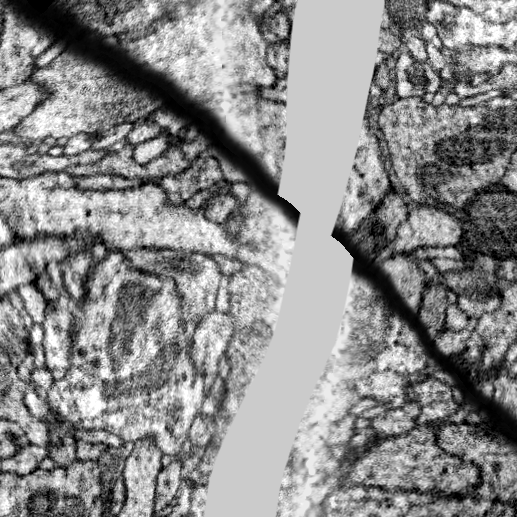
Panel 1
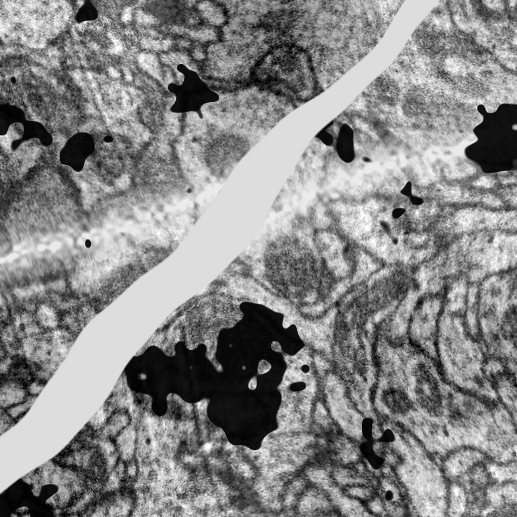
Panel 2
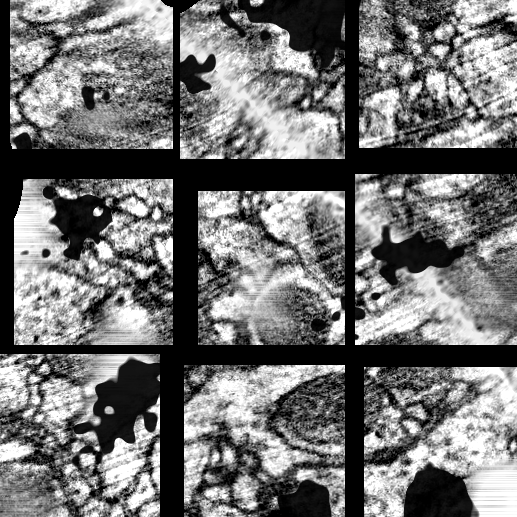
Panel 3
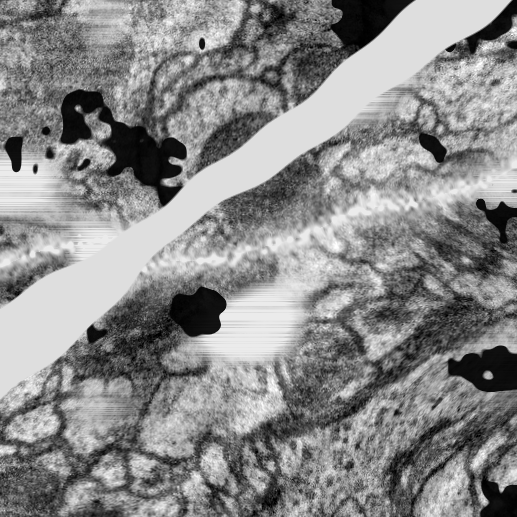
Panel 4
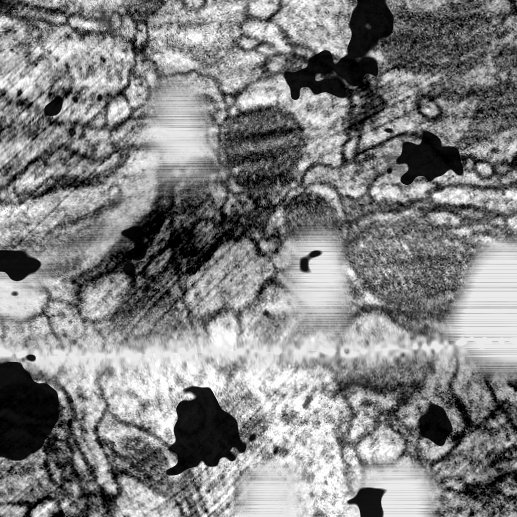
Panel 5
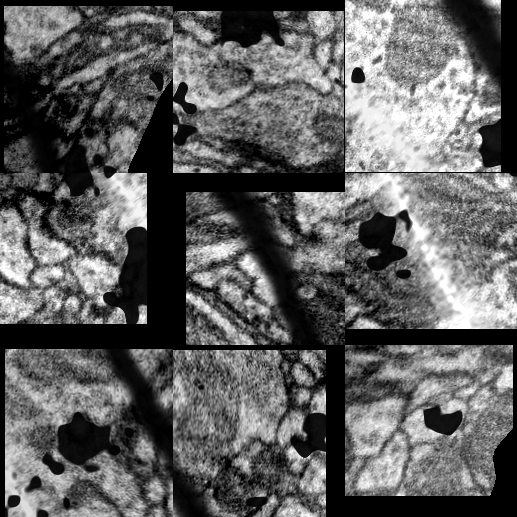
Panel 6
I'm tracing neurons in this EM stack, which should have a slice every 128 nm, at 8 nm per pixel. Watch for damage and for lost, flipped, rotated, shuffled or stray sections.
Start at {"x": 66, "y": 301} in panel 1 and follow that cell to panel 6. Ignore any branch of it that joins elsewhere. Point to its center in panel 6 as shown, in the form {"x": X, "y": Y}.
{"x": 7, "y": 231}

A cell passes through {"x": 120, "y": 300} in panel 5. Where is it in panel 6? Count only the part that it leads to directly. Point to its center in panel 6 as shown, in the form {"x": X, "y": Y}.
{"x": 383, "y": 416}

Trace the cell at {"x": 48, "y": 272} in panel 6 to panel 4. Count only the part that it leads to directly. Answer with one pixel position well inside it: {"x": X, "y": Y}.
{"x": 151, "y": 475}

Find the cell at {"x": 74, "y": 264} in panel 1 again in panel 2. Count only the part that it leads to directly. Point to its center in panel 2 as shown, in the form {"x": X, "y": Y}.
{"x": 422, "y": 332}

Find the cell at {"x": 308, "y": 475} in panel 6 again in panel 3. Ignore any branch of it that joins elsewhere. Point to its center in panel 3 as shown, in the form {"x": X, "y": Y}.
{"x": 458, "y": 94}

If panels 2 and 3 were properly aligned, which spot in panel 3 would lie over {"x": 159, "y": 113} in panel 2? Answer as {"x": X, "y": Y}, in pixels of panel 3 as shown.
{"x": 381, "y": 140}

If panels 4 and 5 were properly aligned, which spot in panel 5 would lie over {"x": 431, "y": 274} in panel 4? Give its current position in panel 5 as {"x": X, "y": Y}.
{"x": 167, "y": 267}

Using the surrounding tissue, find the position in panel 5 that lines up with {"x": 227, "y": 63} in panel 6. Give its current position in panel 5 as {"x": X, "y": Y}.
{"x": 65, "y": 68}

